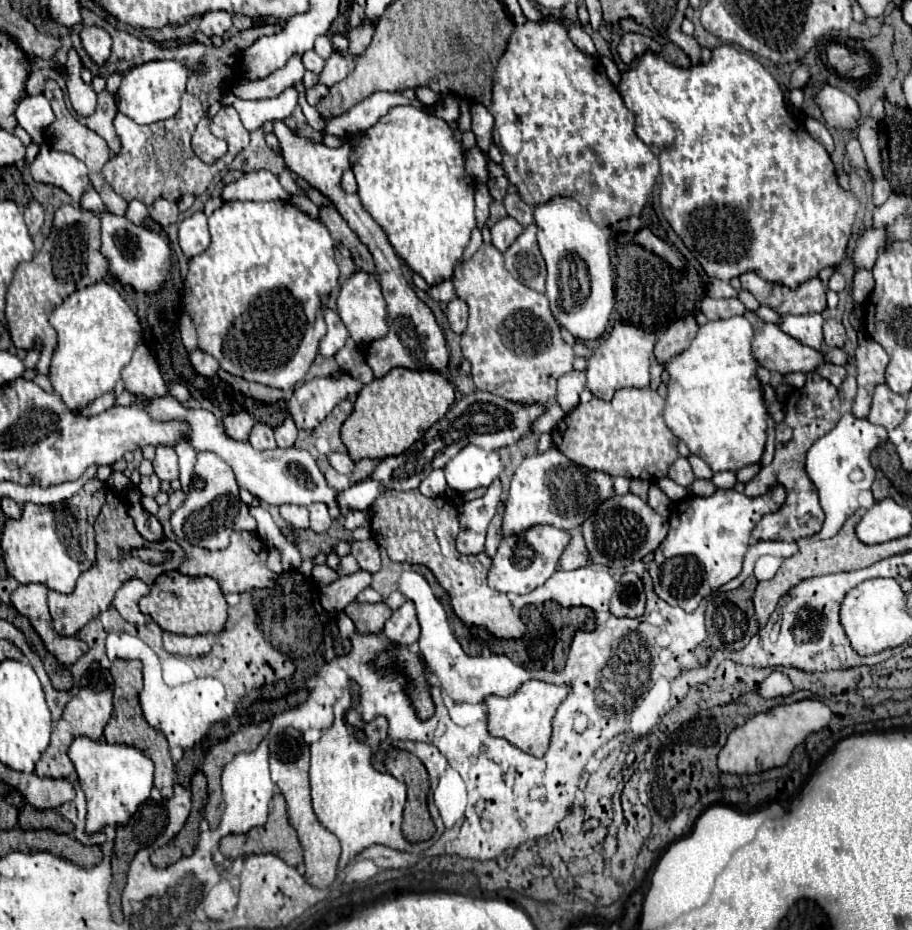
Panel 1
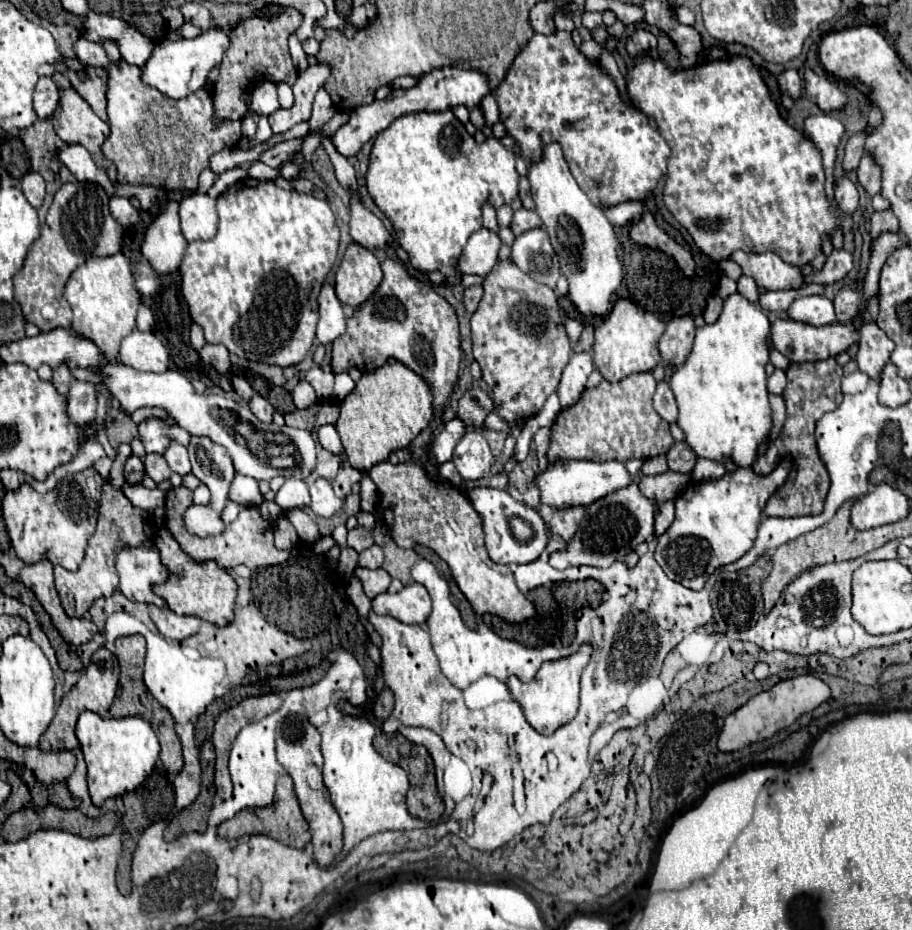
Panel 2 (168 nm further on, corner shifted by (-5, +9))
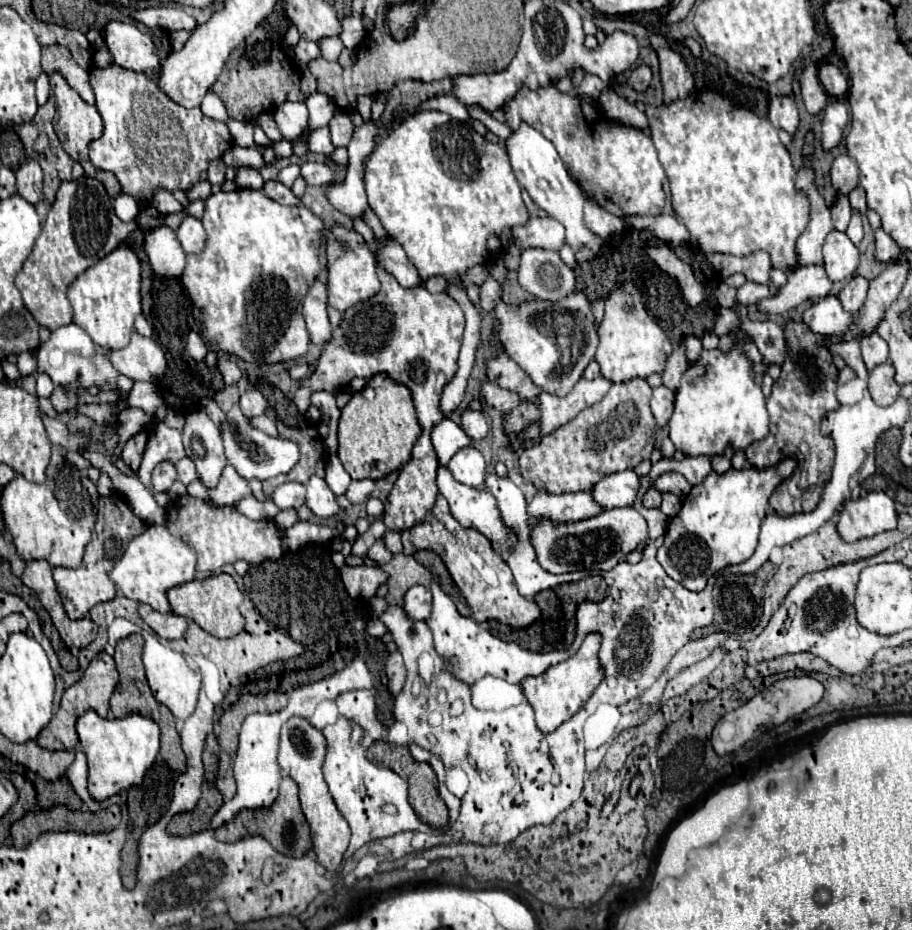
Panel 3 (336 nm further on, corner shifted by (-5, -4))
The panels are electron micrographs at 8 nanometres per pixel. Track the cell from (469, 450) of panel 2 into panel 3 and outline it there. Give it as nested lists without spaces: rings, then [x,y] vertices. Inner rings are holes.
[[[462,448],[458,450],[452,460],[448,462],[450,472],[454,474],[454,478],[466,486],[474,486],[478,488],[484,482],[484,474],[486,474],[486,464],[482,454],[476,448]]]

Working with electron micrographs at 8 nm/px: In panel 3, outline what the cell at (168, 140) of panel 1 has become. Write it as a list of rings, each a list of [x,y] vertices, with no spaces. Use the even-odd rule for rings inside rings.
[[[112,64],[104,70],[92,68],[90,84],[104,122],[102,136],[88,144],[90,162],[100,170],[114,172],[122,192],[142,206],[150,204],[156,186],[168,192],[190,188],[200,180],[200,172],[232,146],[224,122],[204,116],[200,108],[188,110],[172,102],[146,74]]]

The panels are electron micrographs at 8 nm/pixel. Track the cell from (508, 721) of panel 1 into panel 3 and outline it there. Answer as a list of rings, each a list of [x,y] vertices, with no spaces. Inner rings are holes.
[[[588,634],[580,646],[580,650],[570,656],[568,660],[550,666],[544,674],[536,676],[536,678],[524,678],[522,688],[524,694],[528,698],[528,702],[532,704],[534,712],[536,712],[536,726],[542,732],[552,732],[556,730],[564,720],[568,720],[570,716],[574,716],[580,706],[592,696],[594,688],[600,684],[600,680],[604,678],[604,668],[600,666],[600,658],[598,658],[598,650],[600,650],[600,634]]]

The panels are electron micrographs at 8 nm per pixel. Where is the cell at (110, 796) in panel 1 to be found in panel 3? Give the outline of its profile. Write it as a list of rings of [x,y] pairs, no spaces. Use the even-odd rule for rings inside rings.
[[[88,710],[76,720],[76,730],[88,758],[88,792],[96,800],[106,800],[124,788],[138,786],[160,748],[158,724],[138,712],[124,718],[102,718],[94,710]]]

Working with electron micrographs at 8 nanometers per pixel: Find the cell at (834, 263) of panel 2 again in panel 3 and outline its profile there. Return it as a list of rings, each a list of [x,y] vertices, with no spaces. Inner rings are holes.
[[[832,230],[828,238],[824,240],[822,248],[828,248],[824,250],[824,266],[832,282],[846,280],[848,276],[855,274],[860,261],[860,253],[856,244],[852,244],[844,232]]]

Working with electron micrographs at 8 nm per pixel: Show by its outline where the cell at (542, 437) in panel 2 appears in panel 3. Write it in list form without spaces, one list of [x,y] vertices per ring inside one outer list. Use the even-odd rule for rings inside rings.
[[[540,492],[528,502],[528,514],[534,518],[552,518],[554,522],[578,522],[602,512],[592,492],[574,494],[548,494]]]

